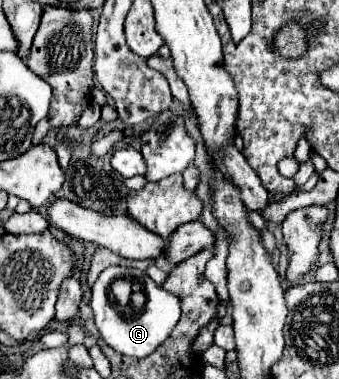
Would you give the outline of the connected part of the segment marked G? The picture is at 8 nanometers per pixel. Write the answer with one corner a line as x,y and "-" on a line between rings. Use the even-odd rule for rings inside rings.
109,266
107,270
101,272
93,286
93,298
91,298
91,308
95,312
95,324
103,336
103,340
115,348
117,352
133,358
147,358
149,354
155,352
155,348
171,334
175,328
181,308
179,308
179,298
165,288
157,286
145,272
139,272
135,268
127,266
-
129,278
137,280
141,284
141,290
137,290
137,308
127,308
117,302
117,298
111,292
111,284
115,280

